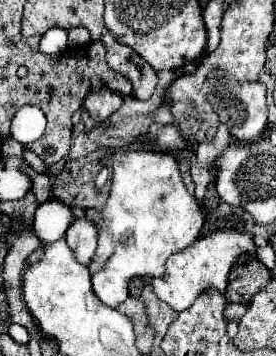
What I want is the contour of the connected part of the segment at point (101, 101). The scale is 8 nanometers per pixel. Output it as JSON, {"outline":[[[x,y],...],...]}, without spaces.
{"outline":[[[108,88],[92,90],[84,100],[84,108],[88,110],[90,118],[100,124],[106,122],[120,106],[122,106],[122,96]]]}

